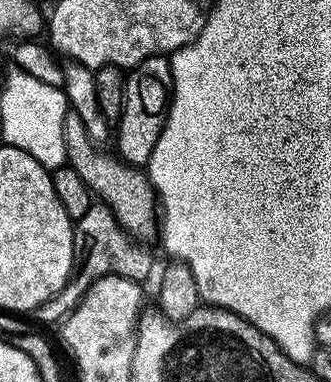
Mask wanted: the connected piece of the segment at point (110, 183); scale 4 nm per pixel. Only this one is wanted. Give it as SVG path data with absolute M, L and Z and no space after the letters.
M76 114L66 116L64 125L64 145L66 146L66 162L90 186L90 190L106 206L114 210L120 225L143 245L150 245L160 235L160 204L158 194L150 183L149 174L145 170L131 167L117 154L109 150L99 149L88 135L84 122Z

